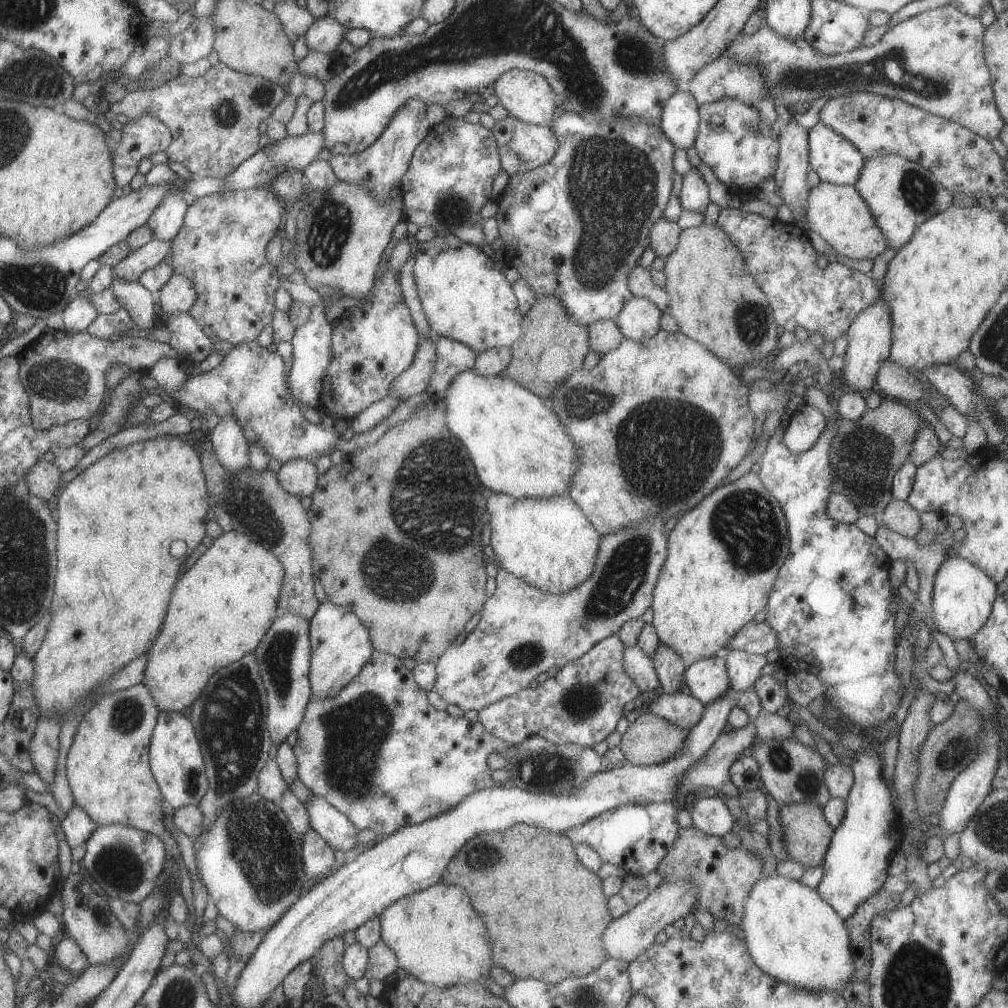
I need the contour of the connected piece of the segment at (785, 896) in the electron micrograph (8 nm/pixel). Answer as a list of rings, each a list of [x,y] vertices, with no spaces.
[[[771,874],[752,887],[744,905],[742,930],[748,952],[766,973],[807,991],[840,993],[853,979],[856,967],[845,921],[813,888]]]

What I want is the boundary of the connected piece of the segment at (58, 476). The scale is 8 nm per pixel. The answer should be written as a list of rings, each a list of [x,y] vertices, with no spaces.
[[[44,460],[30,468],[25,479],[30,492],[45,501],[50,500],[54,494],[59,494],[64,486],[62,471],[54,463]]]

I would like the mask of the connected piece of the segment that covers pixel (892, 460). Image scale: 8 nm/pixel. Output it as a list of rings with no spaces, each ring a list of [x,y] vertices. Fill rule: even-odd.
[[[884,398],[878,408],[867,409],[857,421],[840,418],[830,447],[833,492],[850,498],[861,515],[879,517],[893,499],[894,475],[907,461],[923,423],[923,417],[916,410],[890,398]]]

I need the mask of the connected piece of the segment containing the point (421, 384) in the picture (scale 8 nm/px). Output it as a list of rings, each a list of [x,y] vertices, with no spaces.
[[[429,333],[426,337],[419,334],[418,348],[413,360],[413,363],[392,383],[391,392],[401,396],[401,400],[418,395],[427,390],[431,376],[435,371],[435,362],[437,361],[437,350],[435,340],[430,337]]]

